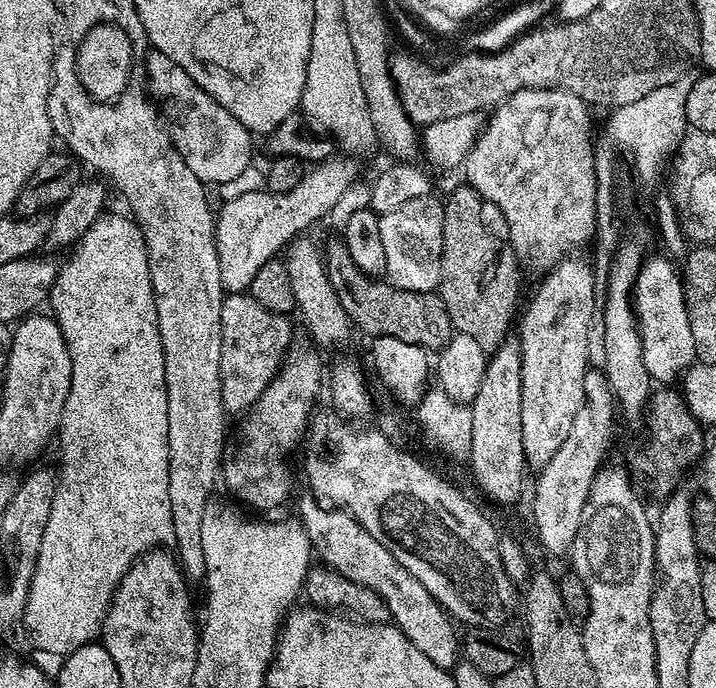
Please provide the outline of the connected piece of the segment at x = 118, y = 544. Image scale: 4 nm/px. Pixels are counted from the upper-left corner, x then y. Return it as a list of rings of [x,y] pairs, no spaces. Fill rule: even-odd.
[[[111,210],[105,211],[98,219],[90,226],[90,230],[86,230],[84,235],[80,237],[78,243],[71,249],[69,258],[65,264],[59,267],[56,273],[56,281],[50,293],[50,309],[51,315],[54,317],[57,326],[62,330],[62,334],[66,338],[66,346],[70,350],[70,358],[72,359],[72,373],[70,374],[70,394],[66,394],[66,406],[62,410],[62,418],[60,419],[60,430],[58,440],[64,443],[64,469],[59,469],[58,479],[56,481],[56,493],[54,494],[54,502],[50,510],[50,522],[46,522],[46,534],[42,534],[42,550],[38,550],[38,562],[34,570],[34,578],[30,582],[30,590],[28,591],[28,601],[24,607],[24,615],[22,617],[22,628],[28,631],[28,636],[32,639],[32,644],[40,652],[49,652],[52,656],[63,658],[70,655],[74,650],[78,650],[83,644],[93,643],[101,635],[104,627],[104,615],[108,613],[108,609],[112,603],[112,593],[116,591],[116,585],[120,583],[128,572],[128,568],[138,557],[144,552],[147,552],[157,546],[168,546],[176,539],[174,532],[174,514],[172,513],[172,502],[170,500],[170,462],[168,461],[168,407],[166,406],[166,370],[164,369],[164,355],[162,354],[162,342],[158,334],[158,318],[156,317],[156,299],[152,293],[152,283],[150,282],[150,266],[148,265],[148,251],[144,245],[144,236],[136,226],[135,219],[129,218],[127,215],[115,216]]]

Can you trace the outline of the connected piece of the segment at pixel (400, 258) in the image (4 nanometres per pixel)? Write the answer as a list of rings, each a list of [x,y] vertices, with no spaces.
[[[429,194],[427,196],[423,196],[422,198],[410,198],[406,202],[402,202],[402,206],[398,206],[398,210],[390,210],[389,212],[383,213],[380,216],[380,225],[382,226],[382,246],[386,249],[386,279],[389,284],[393,284],[395,288],[401,288],[402,290],[414,290],[415,292],[436,292],[440,287],[440,279],[442,278],[442,250],[444,247],[442,246],[442,226],[444,225],[444,206],[443,203],[438,199],[435,200],[435,195]]]

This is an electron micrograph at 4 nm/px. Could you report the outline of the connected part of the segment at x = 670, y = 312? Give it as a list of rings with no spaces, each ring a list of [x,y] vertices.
[[[652,256],[649,260],[647,257],[640,265],[634,289],[636,321],[640,327],[646,370],[660,386],[679,381],[696,360],[694,334],[690,334],[690,318],[684,301],[684,281],[677,266],[675,268],[671,264],[673,261],[668,260],[660,256]]]

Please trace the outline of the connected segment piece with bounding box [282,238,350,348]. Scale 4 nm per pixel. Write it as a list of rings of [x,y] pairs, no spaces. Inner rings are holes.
[[[308,238],[293,240],[283,253],[282,259],[290,274],[290,286],[294,286],[296,308],[301,318],[304,319],[304,324],[308,327],[313,342],[321,344],[324,348],[332,348],[347,338],[350,321],[346,310],[342,310],[342,302],[338,302],[338,294],[328,277],[328,267],[324,264],[321,249],[318,244],[316,248],[314,241],[304,239]]]

